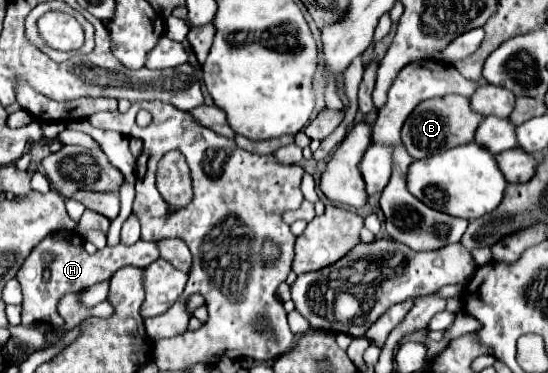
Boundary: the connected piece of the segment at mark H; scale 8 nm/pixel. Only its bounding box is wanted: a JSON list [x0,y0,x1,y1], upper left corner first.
[16,231,158,349]

